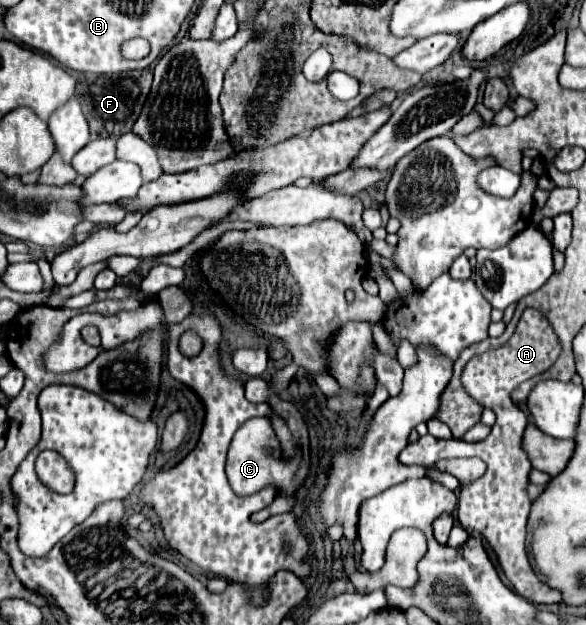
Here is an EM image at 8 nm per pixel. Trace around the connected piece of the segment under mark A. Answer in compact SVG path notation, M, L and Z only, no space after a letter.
M525 309L513 337L497 349L491 349L487 353L481 353L473 357L461 375L463 389L481 405L495 411L497 421L489 433L487 439L477 443L465 443L455 439L437 439L433 435L419 437L417 443L409 443L401 455L399 461L405 465L435 465L441 459L455 459L455 457L479 457L487 463L485 475L481 475L477 481L471 481L469 485L461 487L461 503L457 507L457 517L461 527L469 535L483 537L491 549L497 555L497 561L513 585L513 589L533 603L561 603L561 591L549 587L539 579L535 569L529 563L529 555L525 549L527 541L527 519L531 511L531 499L527 495L529 485L529 473L531 473L531 461L523 449L523 433L529 423L527 415L511 401L511 391L527 381L529 377L537 377L543 371L547 371L555 359L559 357L561 345L557 335L553 333L549 321L537 311L537 309Z

